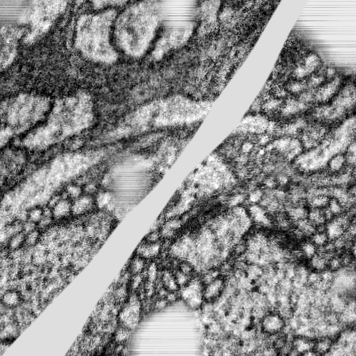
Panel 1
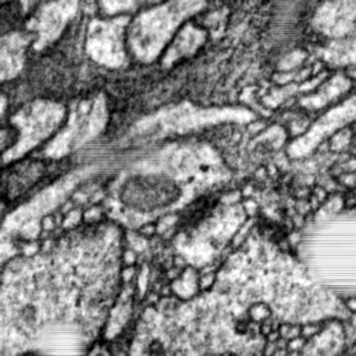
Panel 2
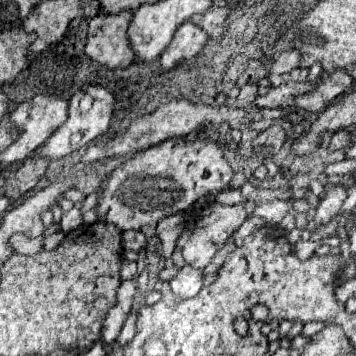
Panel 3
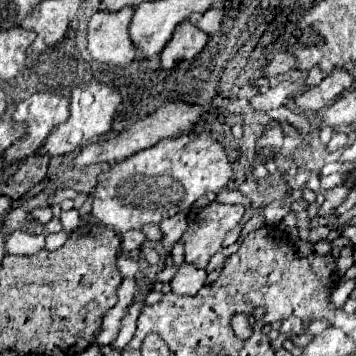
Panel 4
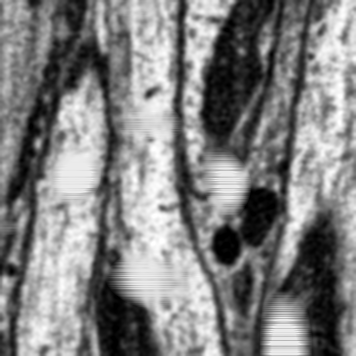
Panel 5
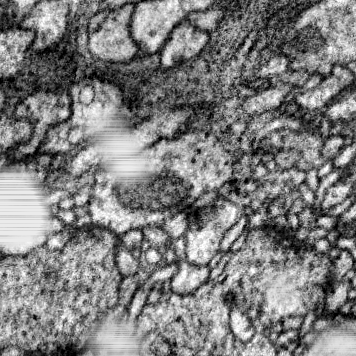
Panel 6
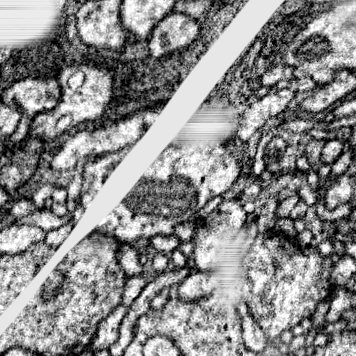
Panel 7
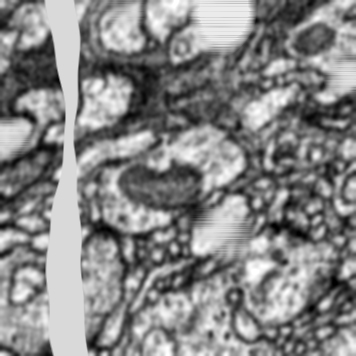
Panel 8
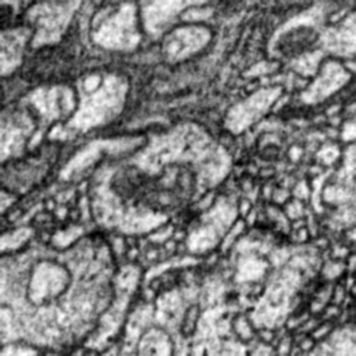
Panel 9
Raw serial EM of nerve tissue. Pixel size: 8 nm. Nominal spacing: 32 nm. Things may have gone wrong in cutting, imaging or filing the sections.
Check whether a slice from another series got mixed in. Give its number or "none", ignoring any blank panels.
5

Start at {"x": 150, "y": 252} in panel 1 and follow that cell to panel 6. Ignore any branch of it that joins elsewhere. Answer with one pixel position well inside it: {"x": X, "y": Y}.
{"x": 131, "y": 240}

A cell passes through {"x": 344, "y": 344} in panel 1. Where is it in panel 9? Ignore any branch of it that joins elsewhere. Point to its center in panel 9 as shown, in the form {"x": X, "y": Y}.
{"x": 346, "y": 351}

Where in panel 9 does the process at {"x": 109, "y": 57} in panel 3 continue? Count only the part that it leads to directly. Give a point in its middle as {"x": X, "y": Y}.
{"x": 115, "y": 30}

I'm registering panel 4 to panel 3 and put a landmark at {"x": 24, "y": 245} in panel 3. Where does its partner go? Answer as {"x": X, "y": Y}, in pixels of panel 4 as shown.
{"x": 24, "y": 245}

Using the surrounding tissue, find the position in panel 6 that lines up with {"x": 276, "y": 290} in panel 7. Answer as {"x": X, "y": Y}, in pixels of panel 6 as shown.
{"x": 268, "y": 283}

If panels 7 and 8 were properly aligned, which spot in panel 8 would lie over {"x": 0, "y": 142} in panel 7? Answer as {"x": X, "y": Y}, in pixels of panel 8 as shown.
{"x": 8, "y": 154}

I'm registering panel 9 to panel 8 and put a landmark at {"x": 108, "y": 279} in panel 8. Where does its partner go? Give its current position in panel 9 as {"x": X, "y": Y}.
{"x": 99, "y": 280}

